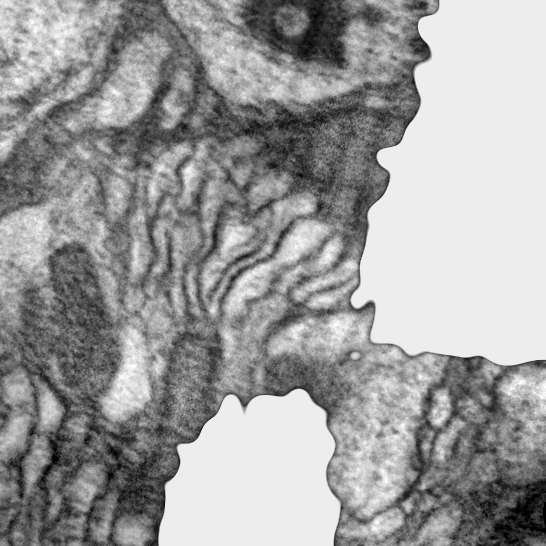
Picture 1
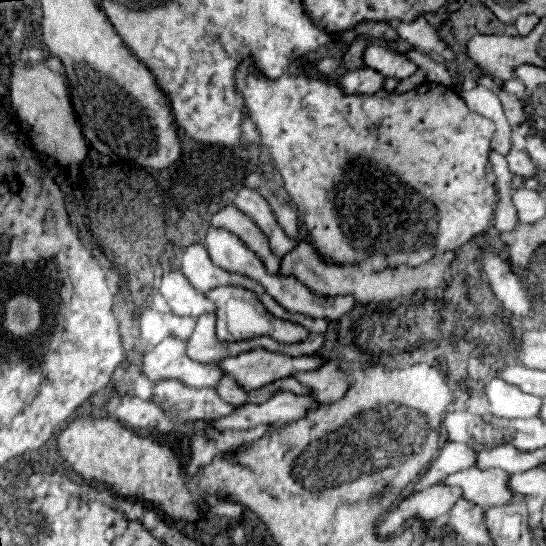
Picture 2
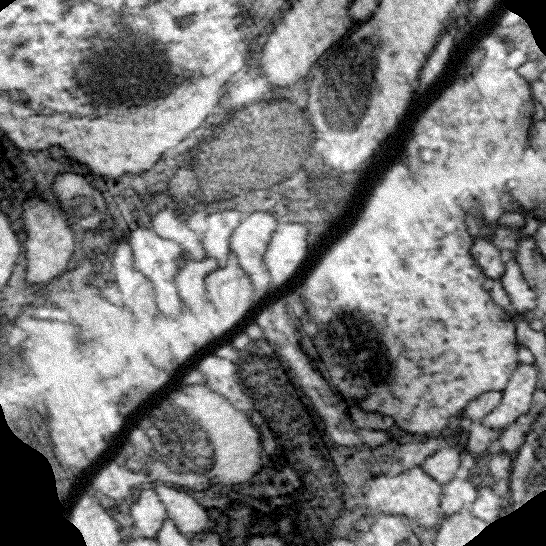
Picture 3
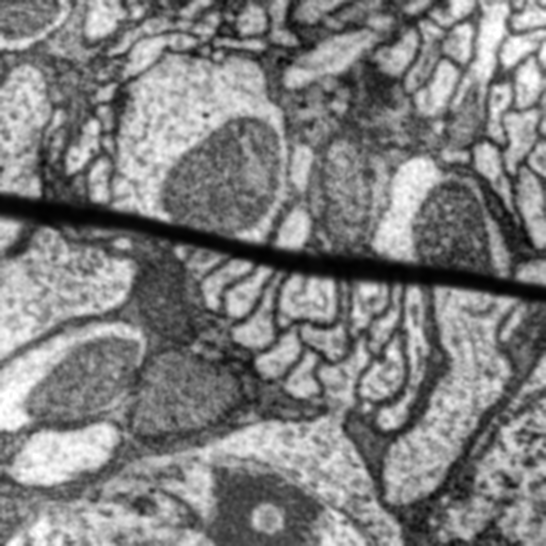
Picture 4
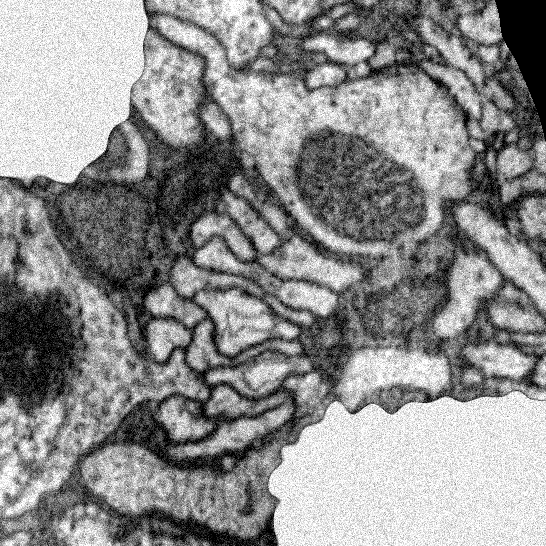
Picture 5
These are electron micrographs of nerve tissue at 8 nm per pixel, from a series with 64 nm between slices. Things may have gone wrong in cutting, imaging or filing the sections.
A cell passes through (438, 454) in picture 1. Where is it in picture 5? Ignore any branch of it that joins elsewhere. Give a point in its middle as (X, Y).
(343, 48)

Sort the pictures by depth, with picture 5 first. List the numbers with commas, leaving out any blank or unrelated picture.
5, 4, 2, 1, 3

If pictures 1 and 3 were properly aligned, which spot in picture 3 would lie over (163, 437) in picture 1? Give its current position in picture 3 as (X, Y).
(293, 457)

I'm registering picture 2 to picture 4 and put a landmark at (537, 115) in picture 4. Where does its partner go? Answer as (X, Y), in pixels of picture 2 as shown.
(496, 502)

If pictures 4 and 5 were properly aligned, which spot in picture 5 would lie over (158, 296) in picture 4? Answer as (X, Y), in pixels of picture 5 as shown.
(189, 177)

